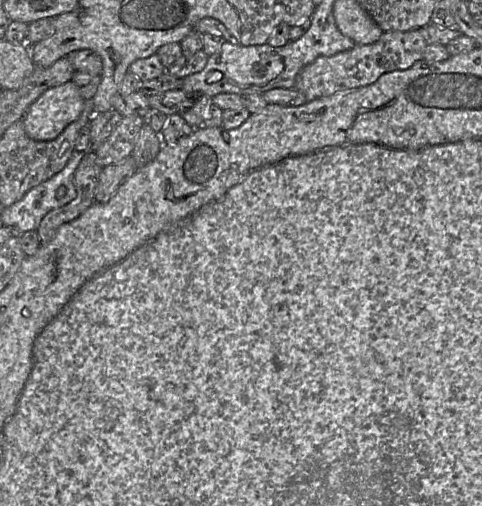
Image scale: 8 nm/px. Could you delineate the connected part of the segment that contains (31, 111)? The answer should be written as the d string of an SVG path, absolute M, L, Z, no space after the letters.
M69 81L46 90L29 106L21 120L28 137L49 141L77 120L84 108L85 100L78 87Z

